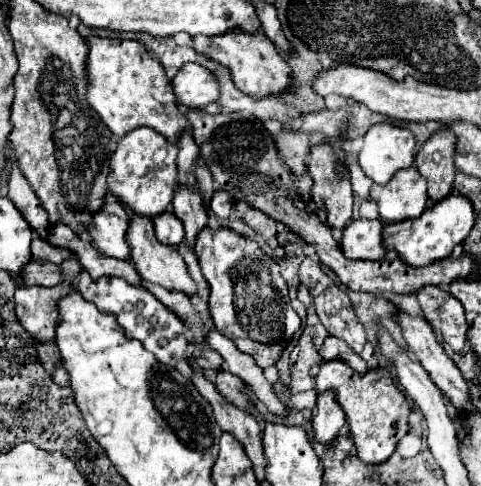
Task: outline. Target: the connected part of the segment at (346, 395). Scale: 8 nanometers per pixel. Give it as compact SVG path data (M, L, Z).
M330 360L320 366L320 372L316 374L314 380L318 394L326 390L336 392L336 402L340 402L342 410L346 412L350 434L360 460L364 460L366 464L386 462L396 450L398 440L408 432L408 414L410 414L410 404L402 394L402 390L394 386L390 374L384 370L368 370L368 374L358 376L344 362Z

